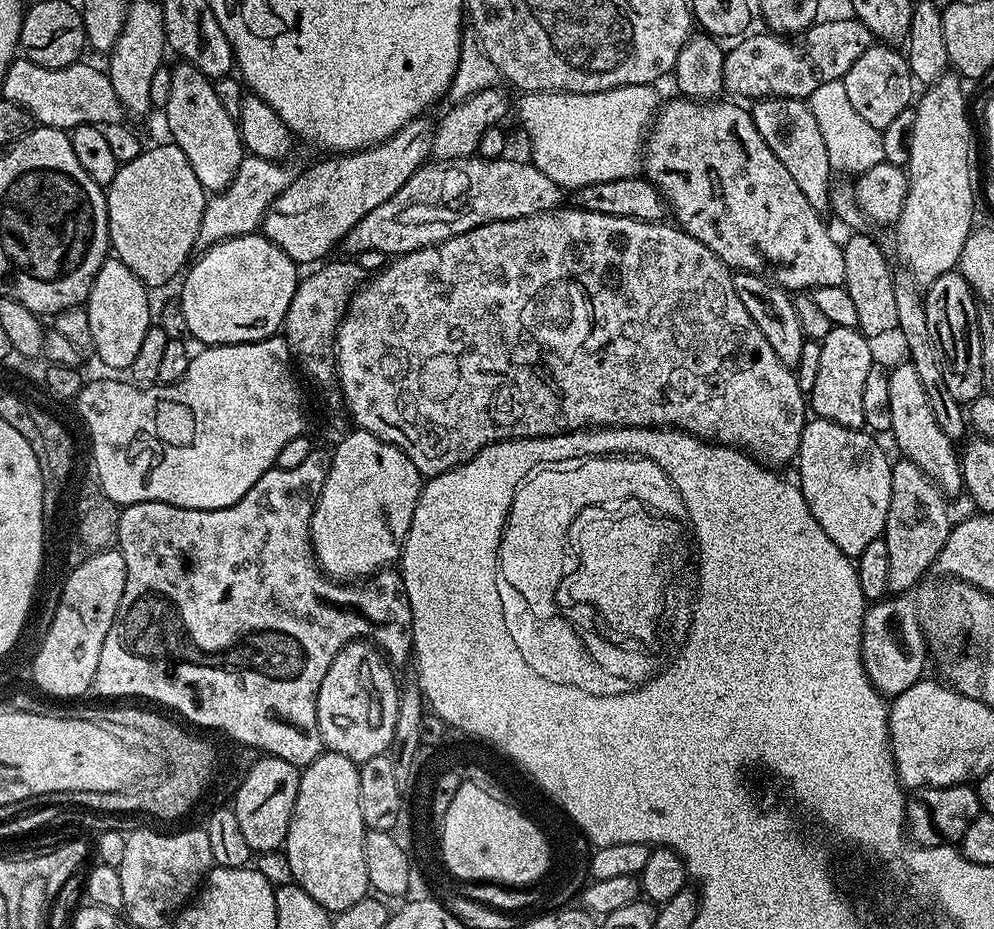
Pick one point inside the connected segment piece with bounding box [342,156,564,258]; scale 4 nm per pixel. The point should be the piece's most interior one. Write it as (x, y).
(443, 199)

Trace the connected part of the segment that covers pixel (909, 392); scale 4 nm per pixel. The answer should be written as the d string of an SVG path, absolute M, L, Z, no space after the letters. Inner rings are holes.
M911 362L903 363L896 369L893 367L888 374L890 378L891 439L896 439L899 455L921 468L937 484L945 497L953 498L952 496L961 495L964 492L964 479L960 469L960 454L957 445L950 438L946 438L946 434L942 434L942 426L938 426L937 420L934 419L934 409L930 406L930 398L926 395L926 389L922 387L922 382L918 378L918 370Z

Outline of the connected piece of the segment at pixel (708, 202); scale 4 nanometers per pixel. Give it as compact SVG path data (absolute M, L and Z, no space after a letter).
M675 98L657 111L646 136L642 168L648 181L664 196L675 223L686 234L710 246L729 270L767 276L789 293L800 294L822 286L838 286L846 278L844 249L828 233L825 217L806 202L786 166L774 158L747 107L727 104L724 98L701 102Z

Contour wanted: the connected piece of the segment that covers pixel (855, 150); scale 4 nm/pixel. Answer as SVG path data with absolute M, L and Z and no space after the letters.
M843 80L825 82L823 86L818 86L818 90L808 96L806 103L826 142L826 155L830 157L833 173L856 174L870 166L885 163L881 129L870 126L870 122L865 122L858 115L858 110L854 110L854 105L846 95Z

